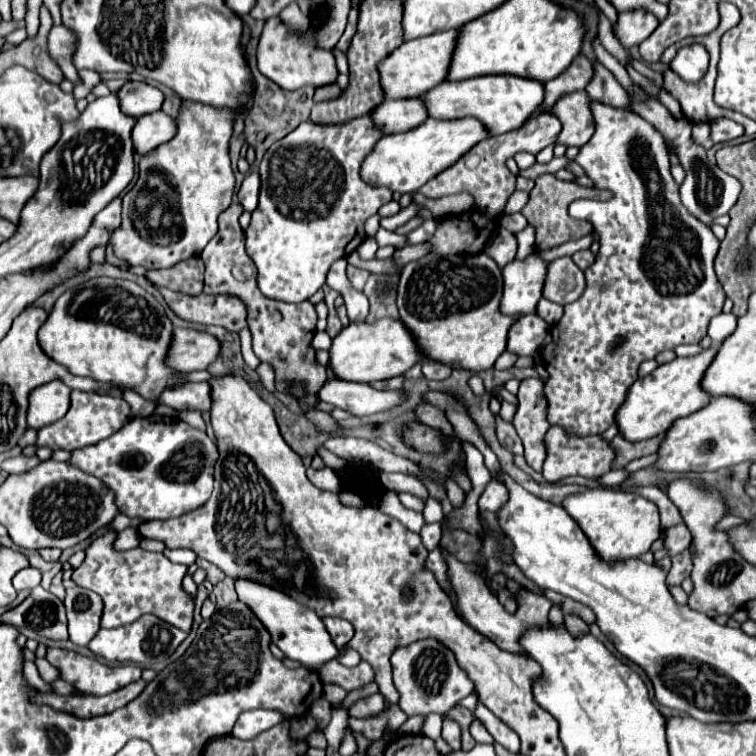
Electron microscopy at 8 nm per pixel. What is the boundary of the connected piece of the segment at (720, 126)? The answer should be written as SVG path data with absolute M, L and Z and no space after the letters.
M717 118L715 124L713 124L713 142L719 144L719 142L729 142L733 138L739 138L743 134L743 126L733 122L733 120L727 120L727 118Z

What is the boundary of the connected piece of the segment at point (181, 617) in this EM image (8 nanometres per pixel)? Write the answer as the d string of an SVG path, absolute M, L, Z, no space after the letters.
M107 530L103 536L91 540L91 544L85 548L83 564L73 572L73 580L79 586L89 588L103 598L105 610L101 628L119 628L135 622L143 614L155 614L179 630L189 632L193 624L193 598L181 590L181 580L187 566L169 562L161 552L141 548L119 552L113 548L115 538L117 532Z

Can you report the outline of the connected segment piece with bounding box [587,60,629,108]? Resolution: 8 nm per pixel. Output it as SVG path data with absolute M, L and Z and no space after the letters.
M593 60L593 82L587 86L587 94L591 100L617 106L617 108L629 108L627 92L623 86L615 80L615 76L597 60Z

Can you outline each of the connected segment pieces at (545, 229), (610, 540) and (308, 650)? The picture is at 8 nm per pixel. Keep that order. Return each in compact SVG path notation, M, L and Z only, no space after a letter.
M541 174L535 180L535 188L529 192L529 202L521 210L521 214L527 218L527 222L535 228L535 246L537 250L559 246L567 240L583 238L593 232L593 226L585 220L573 220L567 214L567 196L595 196L599 190L595 188L581 188L575 182L563 182L557 180L553 174Z
M603 488L585 490L567 496L563 508L569 512L571 518L577 520L581 530L587 534L591 546L603 558L637 558L645 554L661 534L657 506L651 500L633 492Z
M237 580L235 590L239 594L239 600L245 602L253 610L253 614L257 614L261 624L269 630L271 640L279 646L285 658L291 658L309 670L321 670L323 664L337 658L339 650L333 646L333 640L325 630L325 624L313 610L305 608L303 604L295 602L293 598L289 598L279 590L273 590L269 586L263 586L251 580Z

